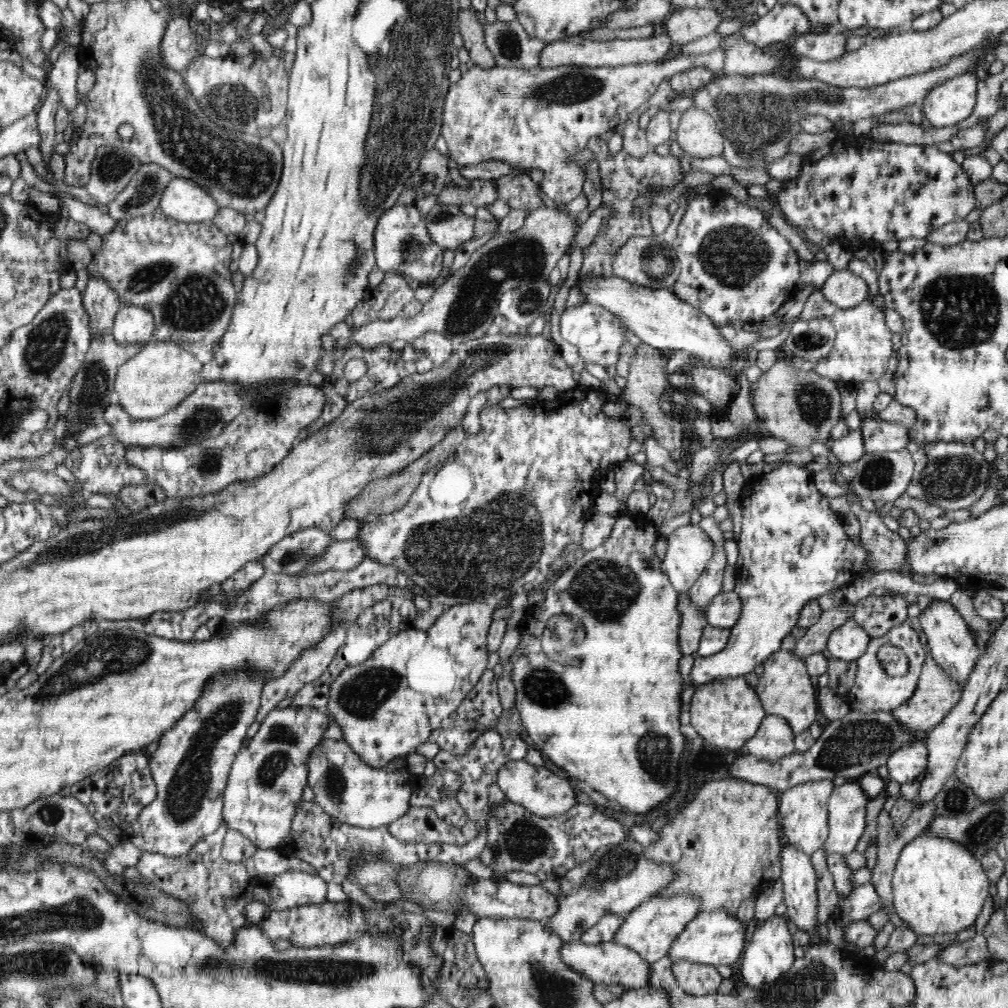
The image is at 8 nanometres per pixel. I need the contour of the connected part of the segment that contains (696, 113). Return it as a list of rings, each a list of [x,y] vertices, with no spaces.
[[[690,107],[682,113],[676,142],[693,157],[725,156],[725,140],[713,115]]]

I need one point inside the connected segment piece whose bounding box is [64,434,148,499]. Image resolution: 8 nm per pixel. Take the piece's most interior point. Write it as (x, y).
(101, 466)

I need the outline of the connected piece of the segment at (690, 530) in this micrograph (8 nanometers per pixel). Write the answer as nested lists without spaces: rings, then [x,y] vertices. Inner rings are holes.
[[[693,523],[678,527],[666,539],[667,551],[660,568],[679,593],[686,592],[714,556],[714,541],[699,524]]]

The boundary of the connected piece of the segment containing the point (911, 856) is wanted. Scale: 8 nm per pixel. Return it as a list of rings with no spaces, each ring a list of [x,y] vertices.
[[[918,834],[901,852],[893,874],[896,914],[917,935],[962,932],[974,925],[989,896],[985,870],[964,846],[935,834]]]

